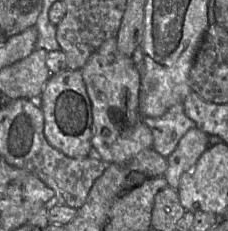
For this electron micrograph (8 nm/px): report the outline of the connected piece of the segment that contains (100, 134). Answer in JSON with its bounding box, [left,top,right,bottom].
[80,36,153,164]

